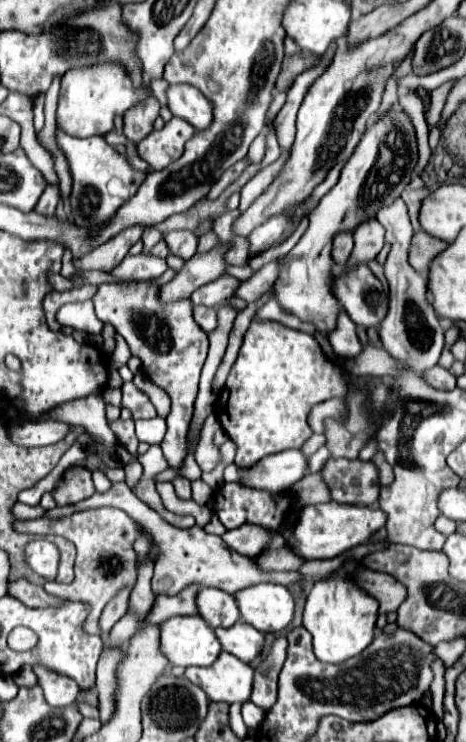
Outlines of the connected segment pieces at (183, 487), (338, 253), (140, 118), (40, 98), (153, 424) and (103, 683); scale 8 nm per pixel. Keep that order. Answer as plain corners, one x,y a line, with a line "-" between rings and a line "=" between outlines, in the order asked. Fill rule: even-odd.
178,475
174,481
172,481
174,489
176,489
176,495
182,497
182,499
190,499
192,497
192,491
190,491
190,481
182,475
=
338,233
334,235
334,243
332,243
332,259
336,265
342,265
348,261
350,251
352,251
352,233
=
148,95
144,103
136,103
136,107
130,107
124,113
124,135
132,143
142,141
152,131
152,123
158,117
158,109
160,103
154,95
=
36,95
32,105
34,105
34,127
36,131
40,131
44,127
44,95
=
162,417
136,421
136,435
138,435
138,441
150,443
150,445
154,445
154,443
158,445
158,443
164,439
164,433
166,433
166,421
164,421
=
104,647
102,655
98,659
98,669
96,669
96,689
98,689
98,699
100,699
100,723
108,723
112,719
114,703
112,695
116,693
116,667
120,665
120,659
124,659
124,647
120,651
112,651
112,647

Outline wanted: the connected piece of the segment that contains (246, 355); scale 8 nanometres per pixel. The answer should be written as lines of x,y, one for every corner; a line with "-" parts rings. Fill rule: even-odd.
272,321
252,323
244,335
238,359
230,369
216,409
220,425
238,445
234,463
252,467
270,453
300,449
312,435
306,421
312,405
330,397
344,397
348,387
342,369
324,357
312,335

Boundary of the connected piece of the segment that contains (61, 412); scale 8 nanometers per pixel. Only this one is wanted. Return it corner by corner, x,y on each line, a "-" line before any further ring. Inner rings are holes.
100,389
98,393
92,393
88,397
56,405
50,413
40,415
38,421
44,421
44,419
50,417
50,419
64,421
64,423
68,423
72,427
82,425
82,427
86,427
86,431
90,435
94,435
104,445
104,449
110,449
110,447
116,445
116,437
108,429
105,407
104,391

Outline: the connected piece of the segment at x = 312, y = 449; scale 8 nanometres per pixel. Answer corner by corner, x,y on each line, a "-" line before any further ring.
312,435
306,443
304,443
304,447
302,447
302,451
310,457
312,453
316,453
320,447
324,445
324,435

